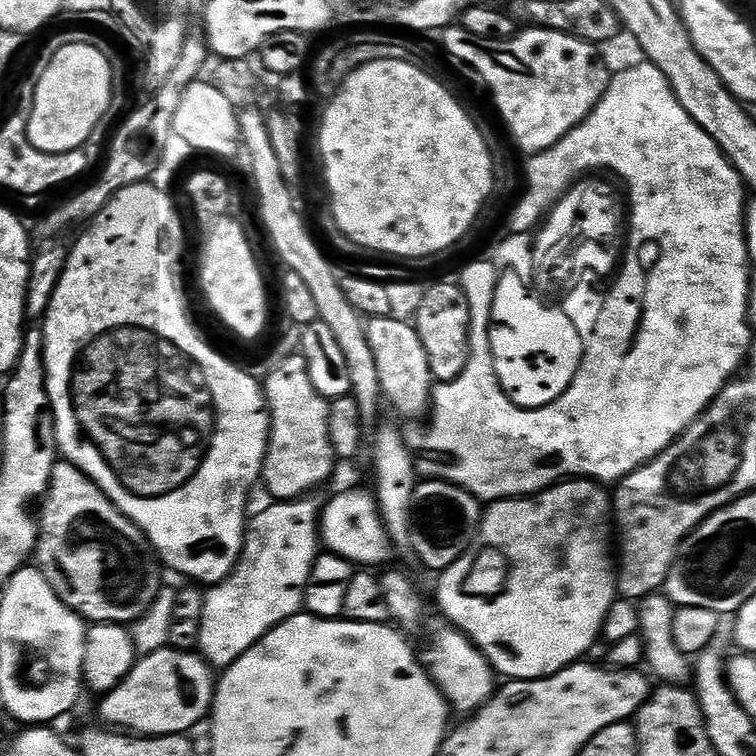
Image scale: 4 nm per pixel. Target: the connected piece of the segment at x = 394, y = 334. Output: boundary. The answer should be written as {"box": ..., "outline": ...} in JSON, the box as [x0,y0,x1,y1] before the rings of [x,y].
{"box":[367,315,434,416],"outline":[[[395,315],[377,316],[367,321],[370,350],[374,350],[374,362],[378,366],[378,382],[383,399],[388,400],[404,416],[420,416],[429,411],[434,381],[430,374],[430,362],[426,362],[426,349],[418,338],[415,327]]]}

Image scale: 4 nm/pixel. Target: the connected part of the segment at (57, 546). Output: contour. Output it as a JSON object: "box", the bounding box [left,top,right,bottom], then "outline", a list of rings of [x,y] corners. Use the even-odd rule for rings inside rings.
{"box":[34,462,162,626],"outline":[[[58,462],[54,466],[52,482],[48,485],[47,496],[43,497],[43,504],[44,513],[38,516],[34,560],[46,582],[50,582],[54,594],[58,594],[60,601],[85,622],[131,626],[152,605],[162,587],[161,569],[150,555],[150,545],[140,527],[127,520],[86,473],[67,462]]]}

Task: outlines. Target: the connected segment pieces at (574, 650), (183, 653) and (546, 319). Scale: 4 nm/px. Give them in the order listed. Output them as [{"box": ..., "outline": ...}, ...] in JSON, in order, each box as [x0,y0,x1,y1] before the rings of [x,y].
[{"box":[436,478,618,680],"outline":[[[569,478],[561,483],[538,492],[534,496],[521,496],[511,500],[497,500],[487,505],[483,513],[476,539],[471,548],[462,553],[450,567],[439,573],[440,585],[436,588],[436,600],[440,603],[439,611],[448,623],[459,628],[481,654],[491,662],[493,669],[508,680],[537,680],[558,670],[569,668],[571,664],[583,661],[584,656],[601,639],[610,606],[618,599],[616,590],[617,569],[614,567],[614,544],[608,539],[614,536],[614,504],[603,487],[594,480]]]},{"box":[100,646,217,736],"outline":[[[171,646],[140,656],[135,666],[126,674],[118,686],[103,693],[100,716],[105,725],[137,736],[183,736],[191,733],[191,728],[212,711],[212,700],[216,697],[217,677],[214,669],[203,656],[192,650],[181,650]]]},{"box":[488,277,580,408],"outline":[[[499,277],[496,328],[488,335],[488,345],[496,348],[496,368],[500,368],[496,377],[504,393],[520,408],[541,408],[568,385],[568,376],[576,368],[576,356],[580,356],[580,340],[576,340],[572,324],[560,312],[540,308],[528,296],[528,287],[524,282],[510,285],[508,277]]]}]

